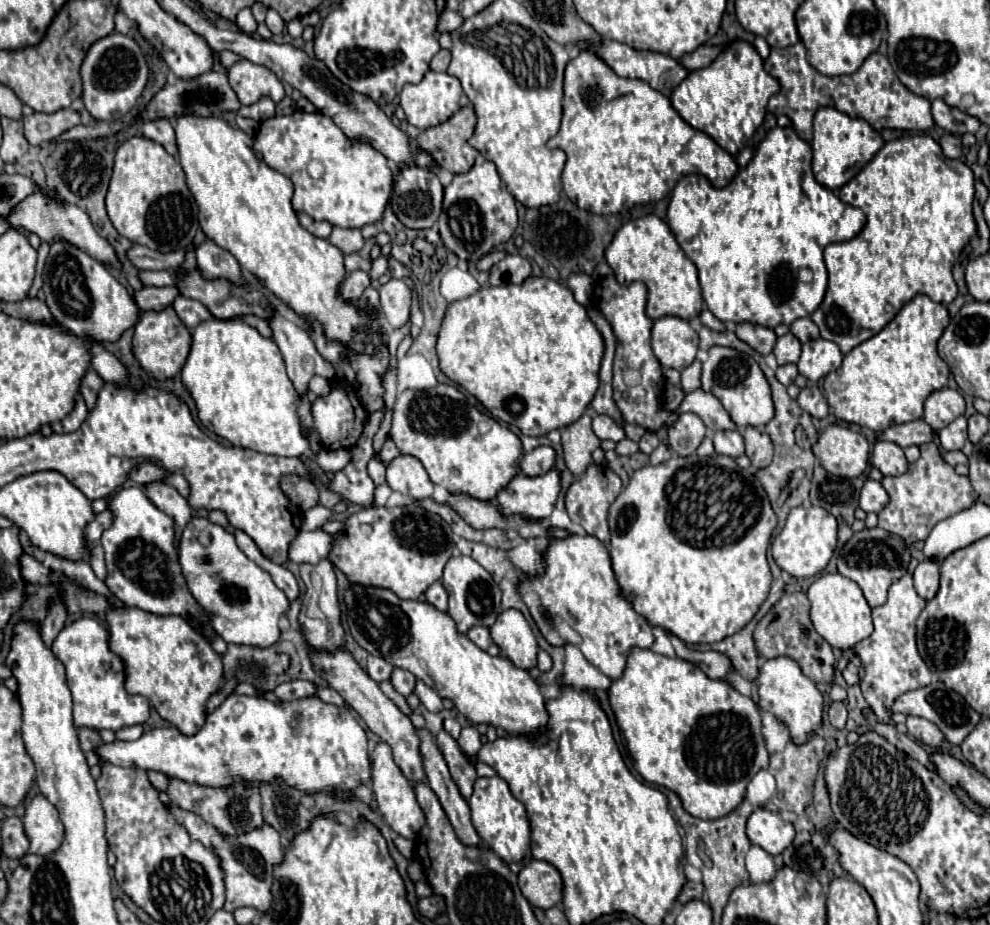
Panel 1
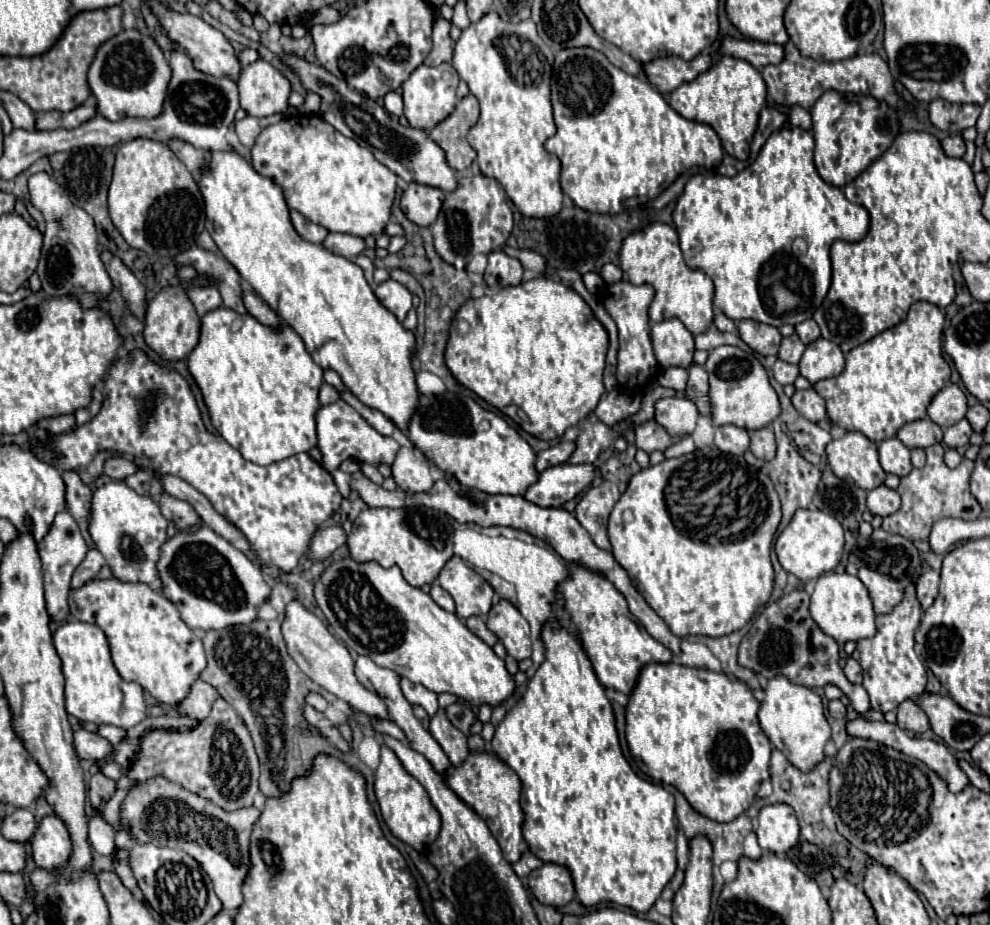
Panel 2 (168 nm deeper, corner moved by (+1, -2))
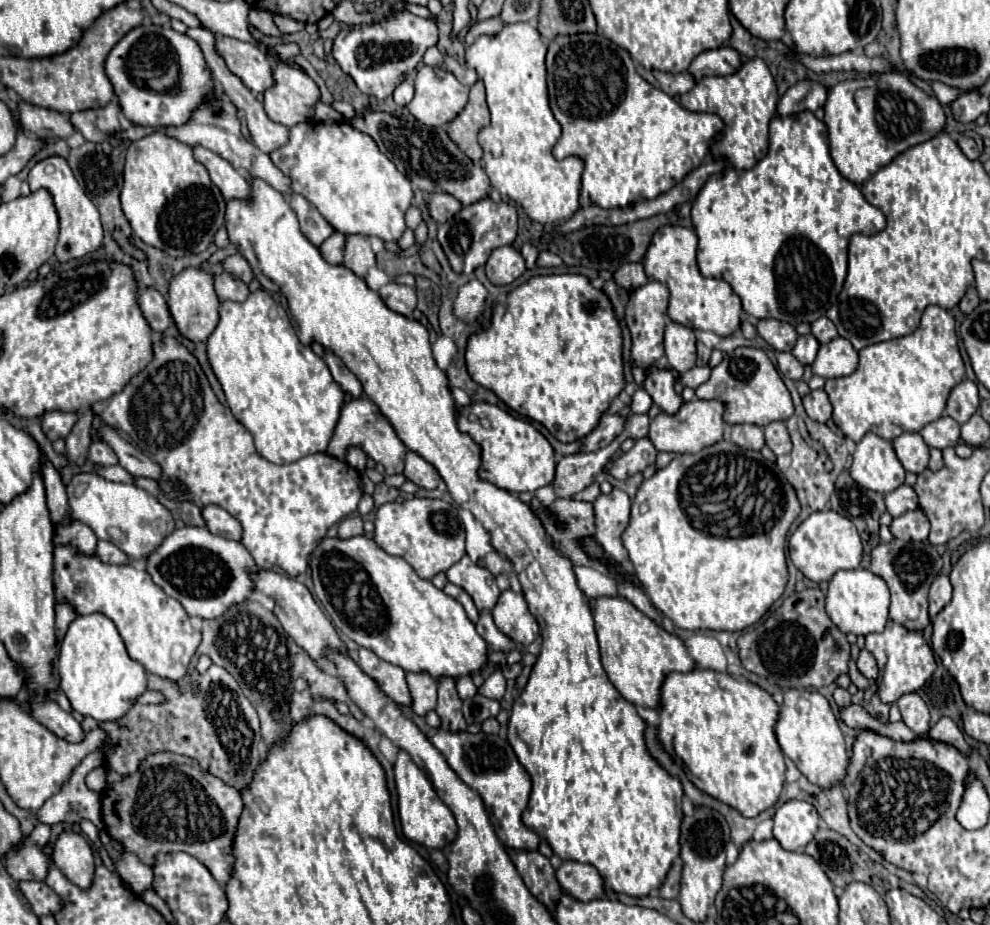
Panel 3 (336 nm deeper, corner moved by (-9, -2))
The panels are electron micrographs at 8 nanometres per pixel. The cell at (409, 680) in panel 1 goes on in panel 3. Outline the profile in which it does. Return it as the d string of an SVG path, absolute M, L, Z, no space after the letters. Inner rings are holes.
M406 672L412 704L410 708L418 716L426 716L436 708L436 680L426 672Z

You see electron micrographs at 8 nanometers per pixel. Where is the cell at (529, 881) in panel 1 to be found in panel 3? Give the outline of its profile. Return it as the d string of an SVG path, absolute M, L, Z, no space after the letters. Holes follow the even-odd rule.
M564 862L556 870L556 878L564 892L576 900L590 902L604 894L604 878L592 864L582 862Z

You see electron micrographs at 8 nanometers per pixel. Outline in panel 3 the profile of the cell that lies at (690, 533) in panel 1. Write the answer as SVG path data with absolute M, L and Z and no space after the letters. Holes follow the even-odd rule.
M720 440L712 446L702 448L698 454L680 454L676 456L666 468L658 470L652 478L644 480L642 486L638 488L638 494L632 502L632 516L630 524L622 534L624 548L630 556L630 562L640 578L640 584L644 586L646 596L650 602L664 614L668 616L678 628L684 630L728 630L728 632L740 632L754 622L758 622L768 608L782 596L786 582L788 582L788 566L786 566L786 536L792 526L792 522L800 514L800 502L796 498L794 488L786 480L786 476L776 468L776 462L766 460L760 452L754 450L744 450L736 446L730 440Z

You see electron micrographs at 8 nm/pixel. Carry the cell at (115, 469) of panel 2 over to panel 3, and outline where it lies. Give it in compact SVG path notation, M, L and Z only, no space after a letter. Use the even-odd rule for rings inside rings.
M92 440L90 448L88 448L88 460L102 464L102 466L114 466L118 464L116 454L110 450L110 446L104 440Z

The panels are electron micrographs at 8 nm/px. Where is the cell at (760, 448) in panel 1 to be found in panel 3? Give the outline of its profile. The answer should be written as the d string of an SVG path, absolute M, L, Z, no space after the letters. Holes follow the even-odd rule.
M770 422L764 428L764 436L766 436L766 446L776 456L788 454L792 450L792 442L790 442L790 436L788 436L788 430L786 430L784 422Z

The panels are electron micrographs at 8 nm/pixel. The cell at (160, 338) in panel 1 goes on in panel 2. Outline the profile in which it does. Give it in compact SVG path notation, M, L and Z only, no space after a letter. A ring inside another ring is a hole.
M168 286L152 302L148 302L144 316L144 342L162 360L166 362L184 360L198 344L198 336L200 336L200 318L182 288Z

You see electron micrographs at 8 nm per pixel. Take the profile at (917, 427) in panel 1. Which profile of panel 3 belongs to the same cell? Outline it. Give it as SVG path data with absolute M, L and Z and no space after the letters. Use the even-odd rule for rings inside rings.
M942 416L930 424L926 424L920 430L920 436L924 438L924 442L930 448L948 448L948 446L956 446L960 440L960 424L950 418L950 416Z

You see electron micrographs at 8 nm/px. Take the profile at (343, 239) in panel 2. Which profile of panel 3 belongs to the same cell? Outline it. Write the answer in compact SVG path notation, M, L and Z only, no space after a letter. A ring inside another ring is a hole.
M334 232L330 238L326 238L326 242L322 242L320 246L320 254L326 262L330 264L342 264L344 262L344 234L342 232Z

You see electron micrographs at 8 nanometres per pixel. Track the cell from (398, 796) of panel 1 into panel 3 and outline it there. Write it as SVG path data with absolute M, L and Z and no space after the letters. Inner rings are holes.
M404 750L398 752L398 760L394 764L394 774L396 774L396 788L398 788L398 814L400 814L400 824L402 824L404 836L426 848L442 850L458 834L458 826L456 826L456 820L452 816L450 808L438 798L436 790L432 788L432 784L426 778L426 774L412 762L412 758Z

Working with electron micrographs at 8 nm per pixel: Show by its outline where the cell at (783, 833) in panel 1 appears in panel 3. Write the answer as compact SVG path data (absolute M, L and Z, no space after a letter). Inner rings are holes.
M790 800L774 814L774 838L784 850L802 850L818 830L818 812L810 802Z

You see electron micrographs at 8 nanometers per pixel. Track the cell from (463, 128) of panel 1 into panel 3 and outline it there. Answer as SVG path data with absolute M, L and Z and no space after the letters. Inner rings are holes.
M478 78L478 82L470 88L470 100L466 108L450 122L448 136L460 146L460 150L472 158L474 162L482 158L482 148L476 140L478 132L490 122L490 112L486 106L486 94L484 84Z

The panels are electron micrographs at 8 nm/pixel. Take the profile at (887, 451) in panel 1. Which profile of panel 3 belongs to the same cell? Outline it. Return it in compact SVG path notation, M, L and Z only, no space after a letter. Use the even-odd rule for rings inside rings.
M904 432L896 440L892 440L892 444L894 444L898 460L902 462L902 466L908 472L920 474L926 470L928 458L930 458L930 448L926 446L926 442L922 440L922 436L918 432Z

